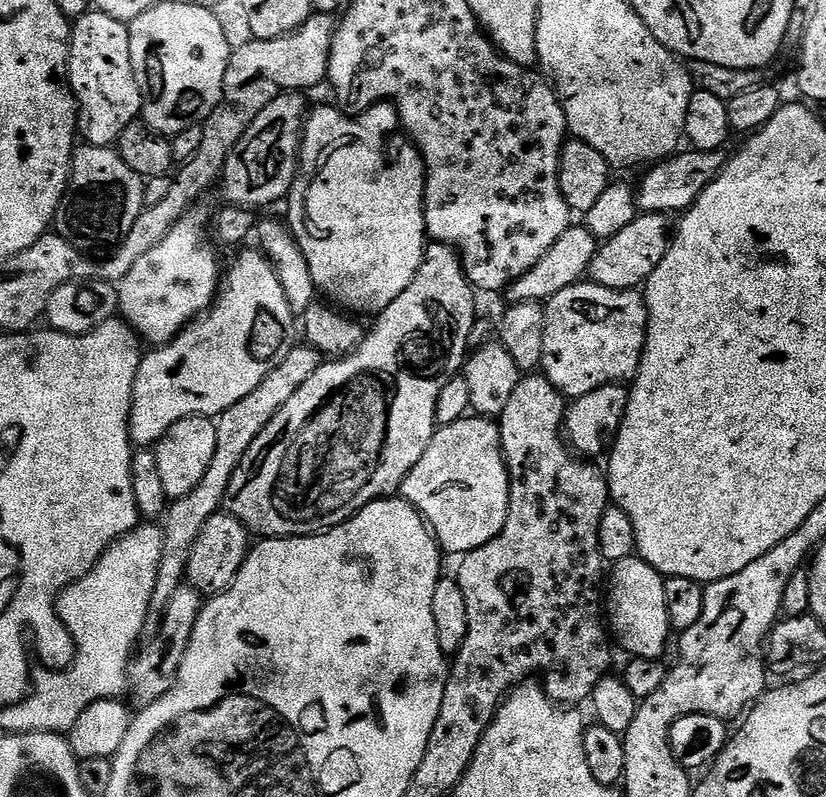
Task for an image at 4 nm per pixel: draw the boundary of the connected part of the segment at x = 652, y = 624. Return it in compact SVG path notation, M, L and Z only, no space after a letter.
M633 554L627 556L625 560L617 560L610 568L610 588L612 584L612 593L609 591L606 596L606 620L610 625L611 635L615 643L625 648L629 657L650 658L659 660L665 654L664 647L668 644L668 636L672 632L670 618L666 614L666 590L664 589L665 577L654 570L646 561L640 559L639 555Z

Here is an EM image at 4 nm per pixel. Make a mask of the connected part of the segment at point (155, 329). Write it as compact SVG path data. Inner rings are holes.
M197 206L182 217L162 238L154 250L138 258L130 274L118 285L120 293L119 315L132 327L141 341L159 346L175 340L187 324L207 312L216 299L222 283L222 264L216 257L217 249L204 239L209 239L210 216Z

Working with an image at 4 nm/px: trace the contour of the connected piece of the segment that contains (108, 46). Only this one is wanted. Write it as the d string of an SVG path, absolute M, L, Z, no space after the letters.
M90 10L85 16L75 17L68 41L68 83L76 97L78 132L87 143L103 148L115 145L126 126L137 123L142 112L140 87L130 62L130 34L128 25L110 18L110 14Z

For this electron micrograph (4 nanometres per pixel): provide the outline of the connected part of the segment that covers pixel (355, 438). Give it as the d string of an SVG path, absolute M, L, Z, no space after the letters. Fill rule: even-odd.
M429 243L424 250L424 260L420 263L418 274L414 274L414 282L410 282L410 286L406 286L406 290L402 290L402 294L398 294L398 298L394 298L394 302L390 302L390 306L386 306L384 312L379 313L375 317L376 325L370 328L365 335L363 342L358 345L353 352L348 353L343 358L332 358L327 362L321 363L318 370L314 370L314 374L310 374L310 378L306 378L306 382L302 382L302 386L298 386L298 390L294 390L294 395L290 398L290 402L286 402L286 406L282 406L282 410L278 410L274 414L274 418L270 418L270 422L266 426L266 430L262 430L262 434L258 434L258 438L254 438L254 442L250 446L250 450L246 450L246 454L242 458L242 462L238 462L238 470L234 470L234 478L230 478L230 486L226 490L226 498L224 499L224 508L234 518L238 518L238 522L242 522L249 533L255 534L260 538L275 538L277 536L314 536L328 529L338 526L342 522L346 522L356 513L361 512L365 506L374 503L375 500L381 498L392 498L397 495L404 487L404 479L410 474L410 470L414 470L414 466L418 466L418 458L422 458L422 454L426 454L426 446L430 446L432 436L438 427L436 423L436 407L438 406L438 394L442 390L442 386L446 386L446 382L457 379L461 375L466 357L469 355L468 339L472 336L472 327L476 324L476 296L477 289L472 287L464 274L464 263L460 261L460 253L448 244Z

